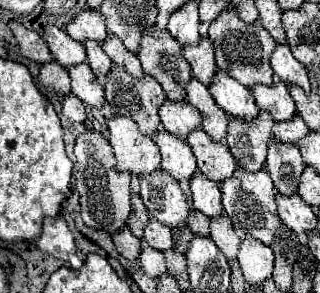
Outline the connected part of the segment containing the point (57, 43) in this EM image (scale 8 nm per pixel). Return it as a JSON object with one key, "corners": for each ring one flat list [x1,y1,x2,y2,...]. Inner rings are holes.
{"corners":[[46,26,44,28,44,38,50,46,50,52,52,52,54,60,60,62,60,66,70,68,70,66,86,62,84,44,72,40,64,30,60,30,56,26]]}

